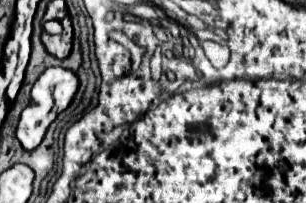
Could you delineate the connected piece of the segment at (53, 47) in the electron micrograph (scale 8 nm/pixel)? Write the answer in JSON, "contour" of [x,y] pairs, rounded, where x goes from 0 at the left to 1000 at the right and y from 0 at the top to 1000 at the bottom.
{"contour":[[[212,79],[206,99],[206,158],[186,167],[186,177],[167,177],[167,167],[134,167],[134,197],[154,236],[154,256],[193,296],[219,286],[232,256],[232,187],[239,187],[239,138],[232,138],[232,108],[225,89]]]}

